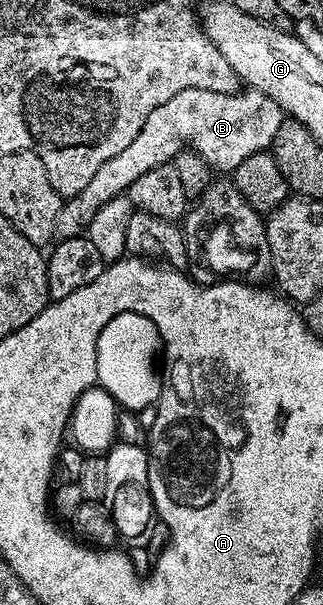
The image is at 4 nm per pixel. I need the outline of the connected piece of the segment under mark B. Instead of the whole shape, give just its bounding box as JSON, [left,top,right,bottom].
[54,88,283,239]

